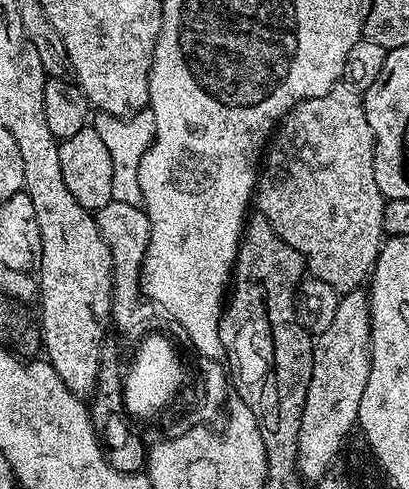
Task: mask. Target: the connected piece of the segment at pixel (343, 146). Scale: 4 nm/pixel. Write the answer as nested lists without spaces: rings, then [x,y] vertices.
[[[337,83],[326,95],[297,105],[290,114],[291,121],[284,150],[270,154],[268,170],[263,170],[258,185],[259,212],[272,222],[286,243],[304,256],[307,272],[313,278],[339,291],[357,288],[360,280],[371,274],[380,254],[386,200],[374,179],[376,137],[366,119],[361,94],[347,83]]]

